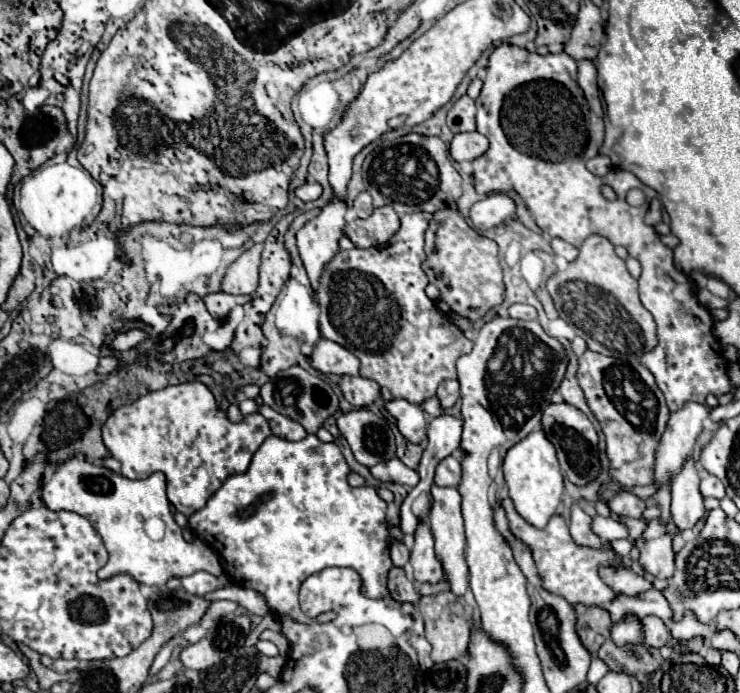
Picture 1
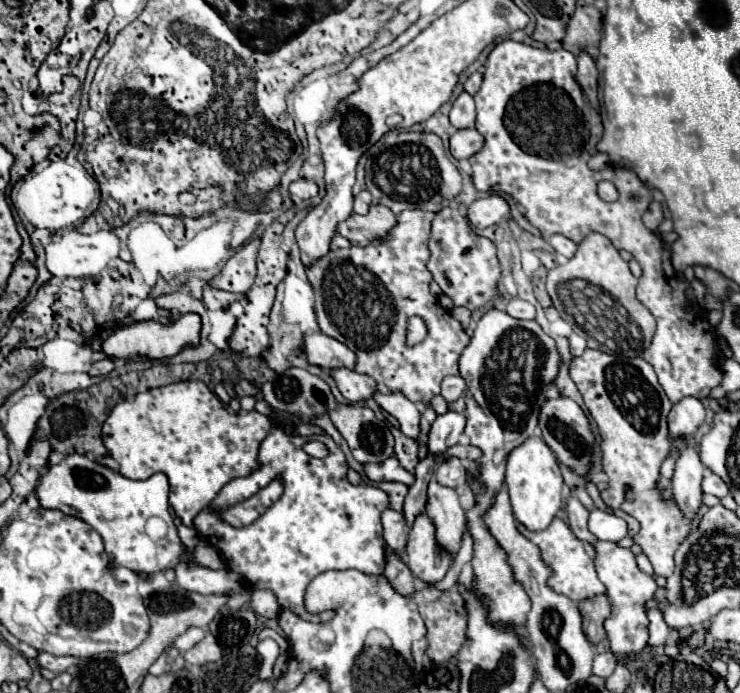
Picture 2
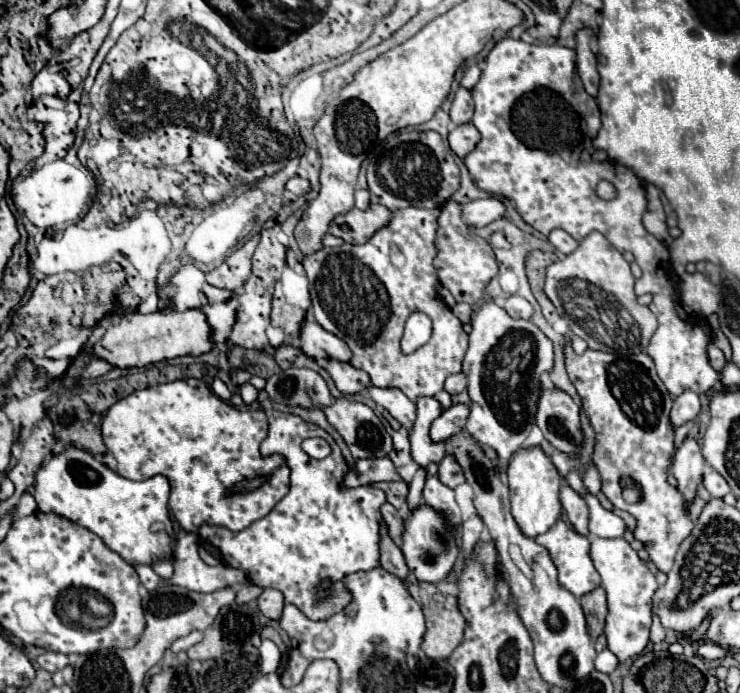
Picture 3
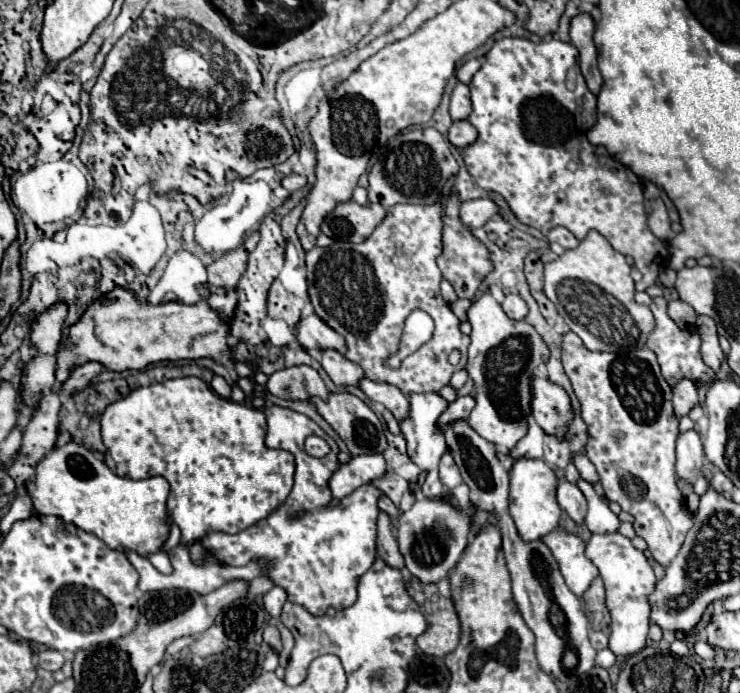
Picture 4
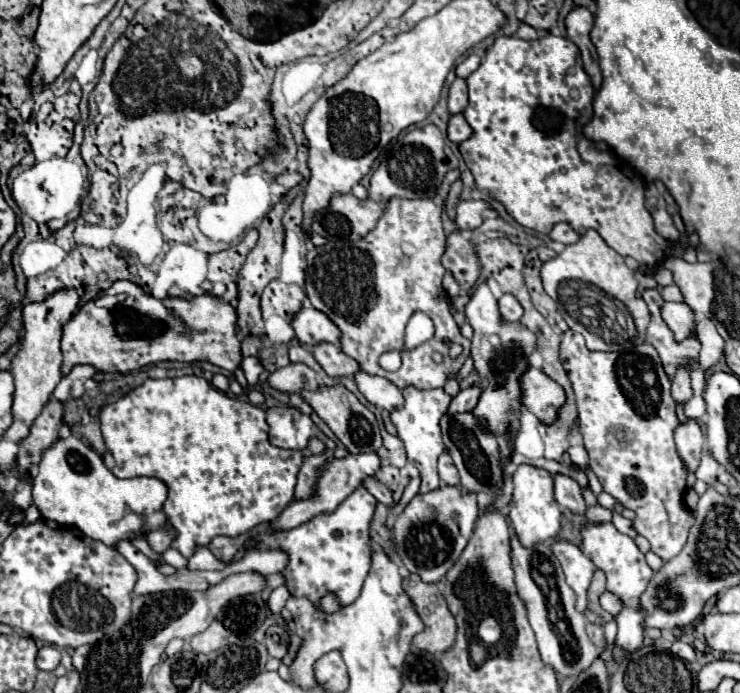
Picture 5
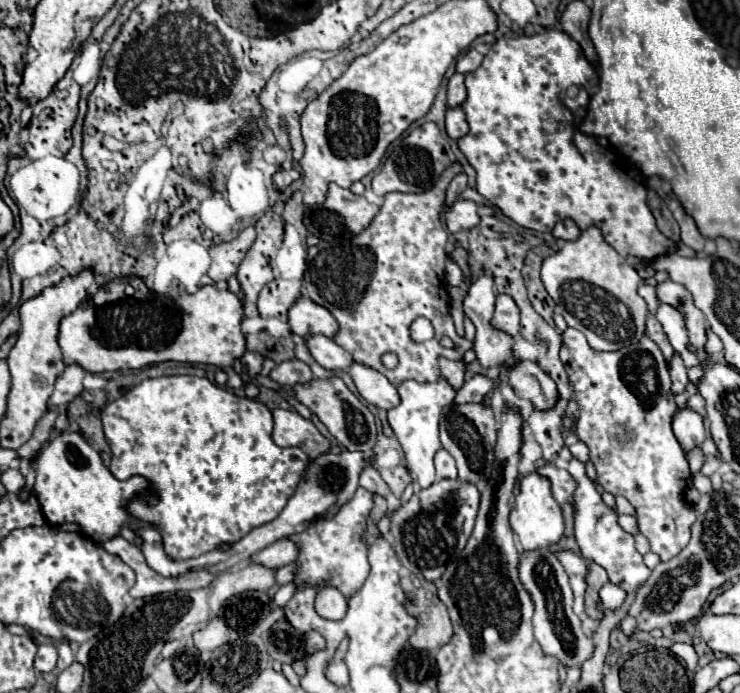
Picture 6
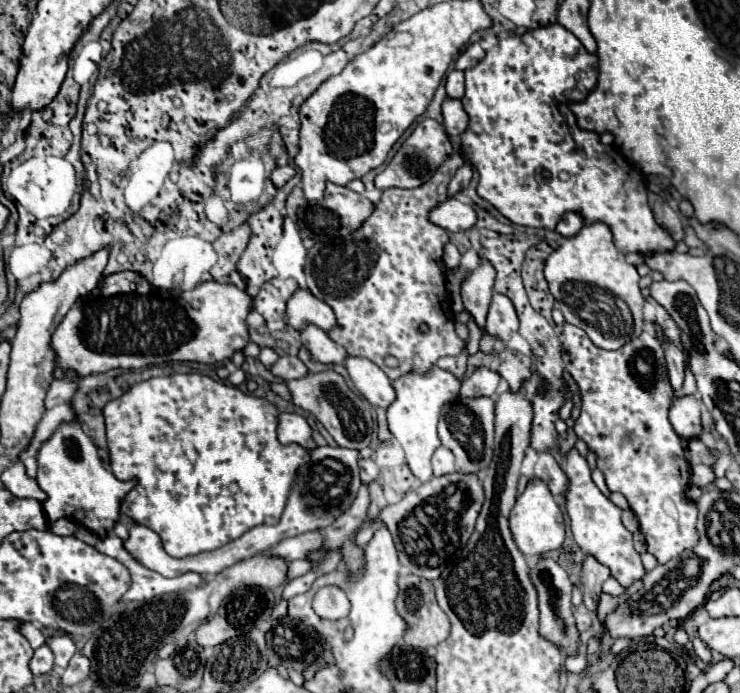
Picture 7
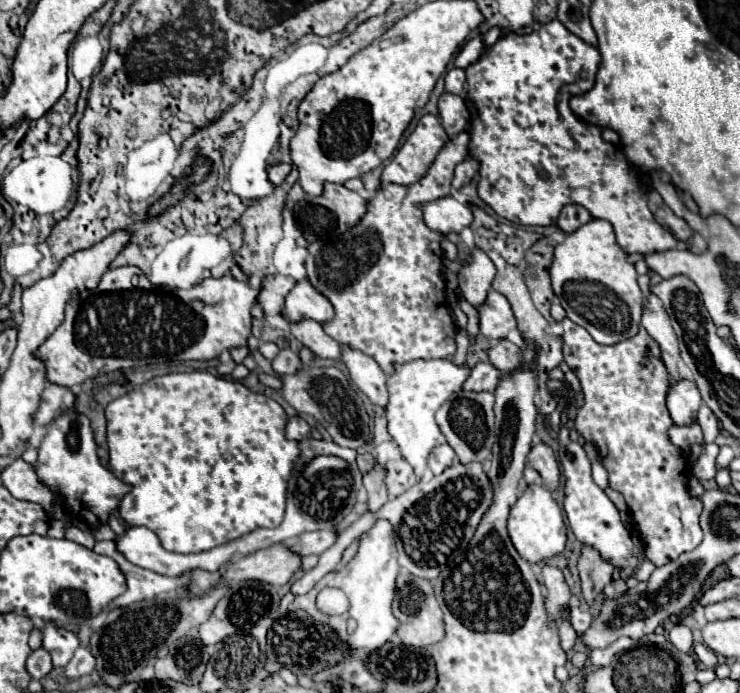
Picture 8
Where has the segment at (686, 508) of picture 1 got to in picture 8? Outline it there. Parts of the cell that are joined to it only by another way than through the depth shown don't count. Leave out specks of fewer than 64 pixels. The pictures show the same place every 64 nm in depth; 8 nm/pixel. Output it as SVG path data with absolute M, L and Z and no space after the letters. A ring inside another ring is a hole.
M680 380L680 384L670 386L668 412L676 426L694 424L700 406L702 406L700 392L696 392L696 384L692 384L690 380Z

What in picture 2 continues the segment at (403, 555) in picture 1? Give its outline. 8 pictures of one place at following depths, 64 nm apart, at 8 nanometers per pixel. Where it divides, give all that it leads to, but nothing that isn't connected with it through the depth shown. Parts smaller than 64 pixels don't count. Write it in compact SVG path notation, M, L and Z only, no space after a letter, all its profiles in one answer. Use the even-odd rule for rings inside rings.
M386 510L384 516L382 516L382 526L384 526L386 546L394 554L398 554L402 558L404 556L404 548L406 548L406 536L408 536L408 528L404 524L404 516L400 512Z

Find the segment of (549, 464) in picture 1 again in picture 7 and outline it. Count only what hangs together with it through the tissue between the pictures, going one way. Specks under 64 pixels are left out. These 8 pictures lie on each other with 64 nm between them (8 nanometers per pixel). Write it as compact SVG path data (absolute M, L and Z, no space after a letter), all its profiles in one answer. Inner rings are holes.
M532 478L526 490L516 498L516 504L510 512L510 530L522 554L546 554L562 546L564 542L562 510L554 502L554 496L550 494L548 486L540 478Z

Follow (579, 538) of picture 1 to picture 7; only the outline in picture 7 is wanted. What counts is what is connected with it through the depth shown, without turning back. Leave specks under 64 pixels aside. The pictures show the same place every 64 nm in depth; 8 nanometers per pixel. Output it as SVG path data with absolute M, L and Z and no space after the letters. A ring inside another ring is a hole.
M538 452L538 462L534 468L534 476L544 480L554 496L564 496L568 490L568 476L558 466L556 458L550 452Z

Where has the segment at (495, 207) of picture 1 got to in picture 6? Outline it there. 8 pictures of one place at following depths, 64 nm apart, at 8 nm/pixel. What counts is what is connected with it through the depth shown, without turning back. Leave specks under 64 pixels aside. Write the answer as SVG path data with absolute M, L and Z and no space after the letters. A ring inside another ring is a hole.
M456 200L456 204L446 210L446 224L450 232L460 232L460 230L470 230L480 224L478 216L478 204L470 200Z

